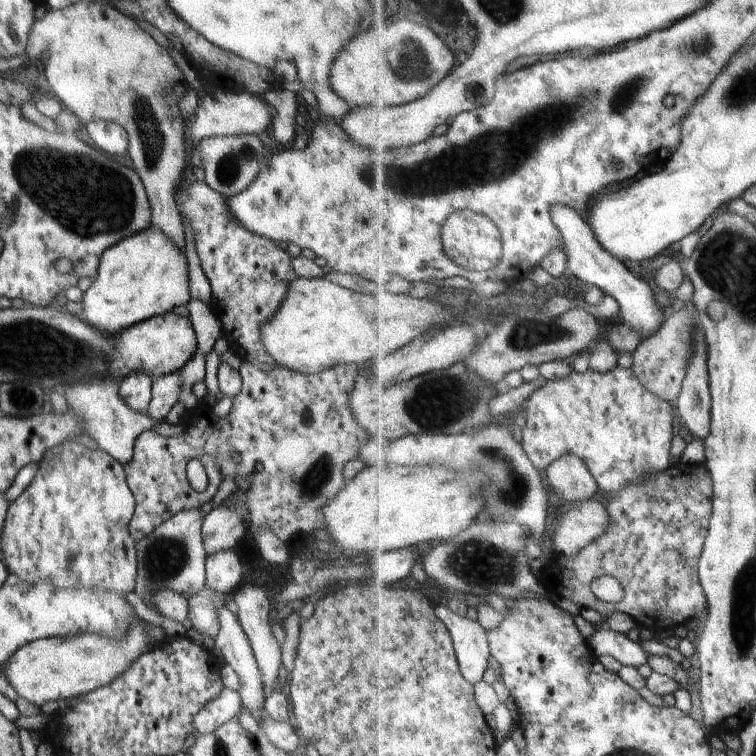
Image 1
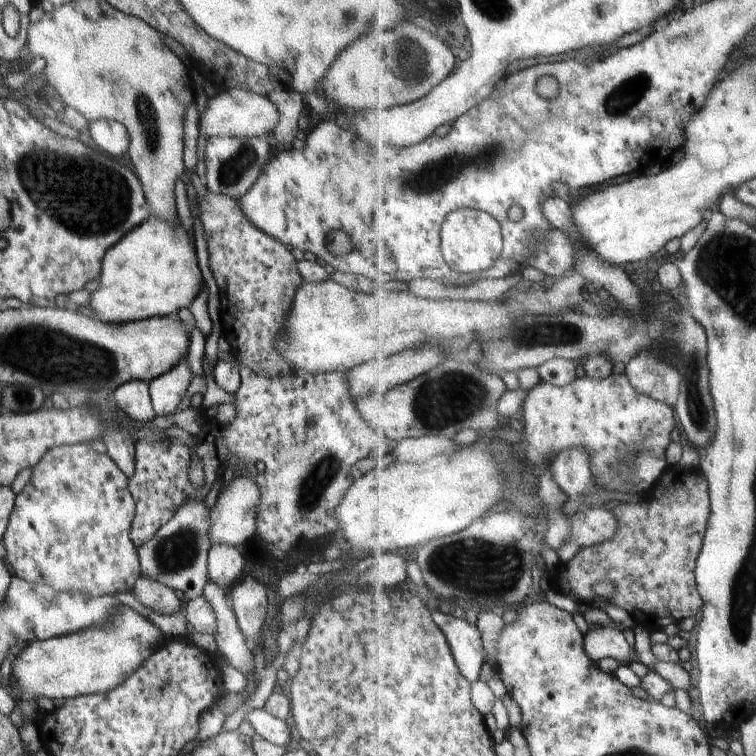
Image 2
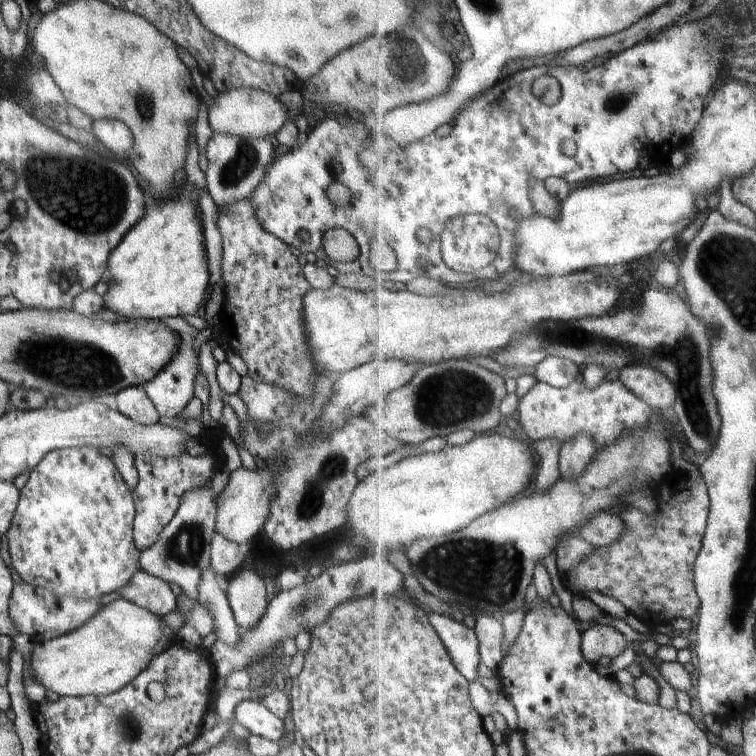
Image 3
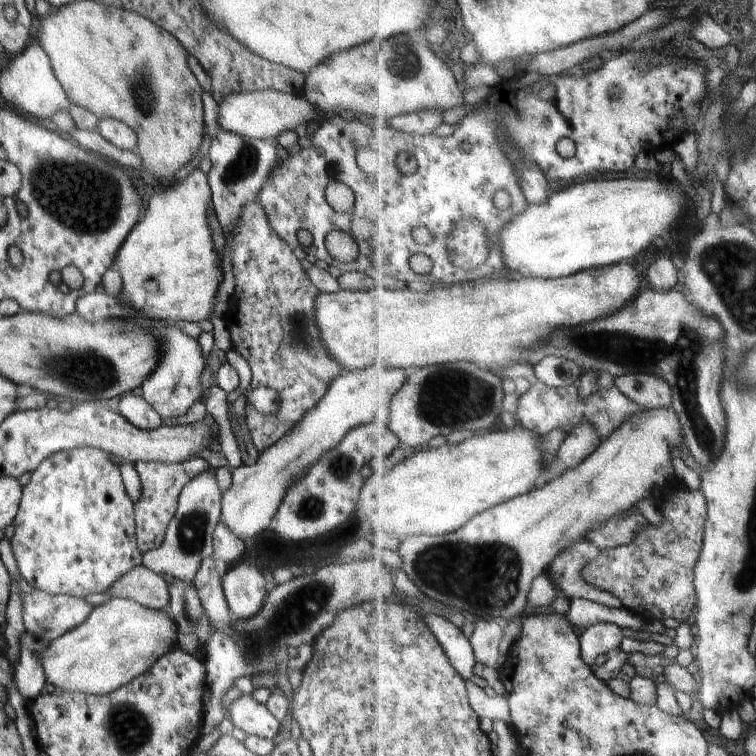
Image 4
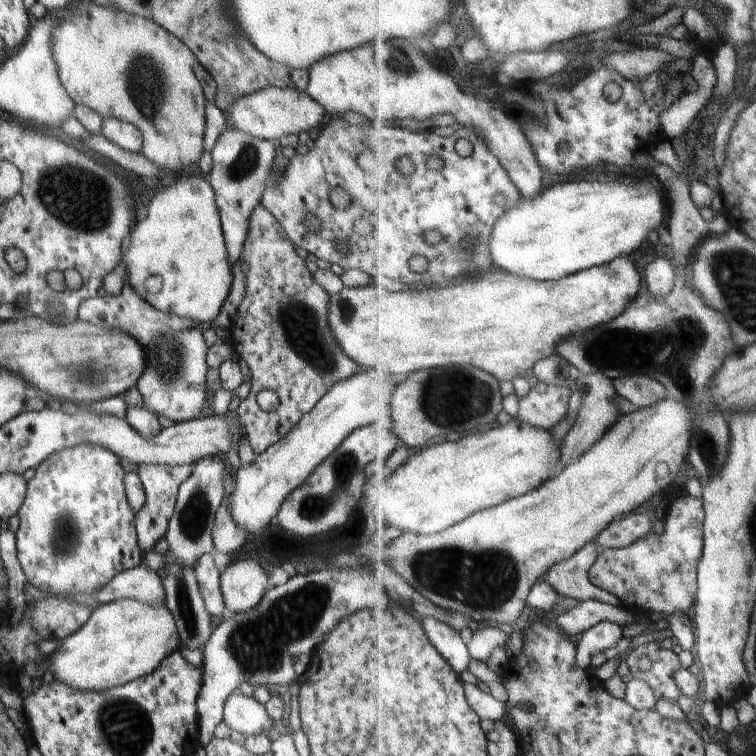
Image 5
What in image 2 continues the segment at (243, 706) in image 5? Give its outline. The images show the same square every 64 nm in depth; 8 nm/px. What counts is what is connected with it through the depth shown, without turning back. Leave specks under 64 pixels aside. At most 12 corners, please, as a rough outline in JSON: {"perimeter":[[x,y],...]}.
{"perimeter":[[266,708],[244,717],[262,738],[280,748],[291,742],[286,721]]}

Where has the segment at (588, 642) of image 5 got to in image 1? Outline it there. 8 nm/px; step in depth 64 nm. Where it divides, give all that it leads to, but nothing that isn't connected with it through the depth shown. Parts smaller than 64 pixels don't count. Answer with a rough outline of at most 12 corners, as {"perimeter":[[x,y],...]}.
{"perimeter":[[598,625],[589,644],[596,658],[624,666],[649,664],[648,651],[609,625]]}

